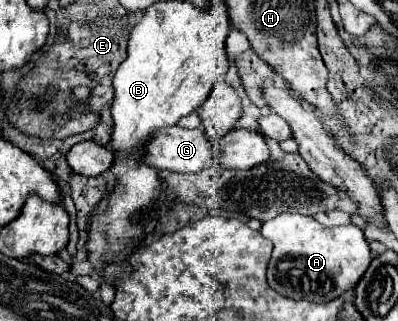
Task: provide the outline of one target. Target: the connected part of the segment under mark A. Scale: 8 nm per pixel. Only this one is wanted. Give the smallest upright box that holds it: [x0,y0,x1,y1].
[261,213,371,303]

